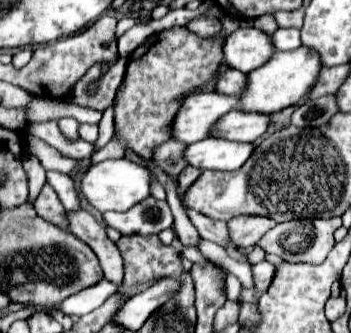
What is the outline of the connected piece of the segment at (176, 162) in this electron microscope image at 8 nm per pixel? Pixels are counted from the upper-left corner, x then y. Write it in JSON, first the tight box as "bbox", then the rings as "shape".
{"bbox":[152,141,186,183],"shape":[[[166,141],[164,145],[158,145],[154,149],[152,163],[156,167],[162,167],[162,171],[166,171],[170,175],[170,179],[174,179],[174,183],[176,183],[176,177],[186,167],[186,161],[184,161],[182,153],[184,153],[184,143],[180,143],[180,141]]]}

